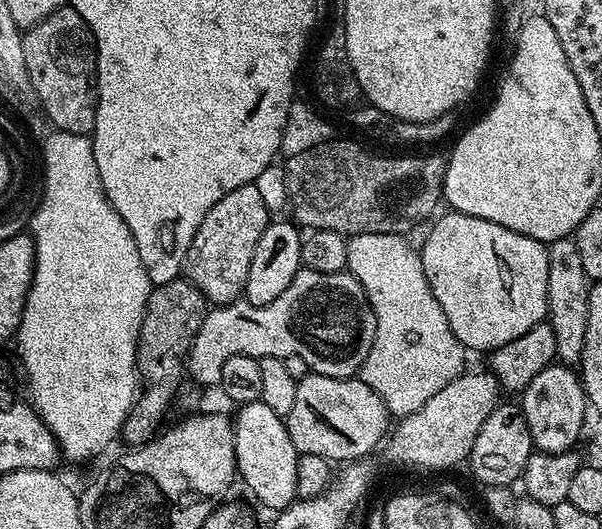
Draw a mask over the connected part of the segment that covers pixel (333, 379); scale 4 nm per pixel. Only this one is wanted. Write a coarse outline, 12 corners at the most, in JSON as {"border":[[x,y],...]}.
{"border":[[310,371],[285,417],[300,454],[355,462],[388,435],[362,378]]}

